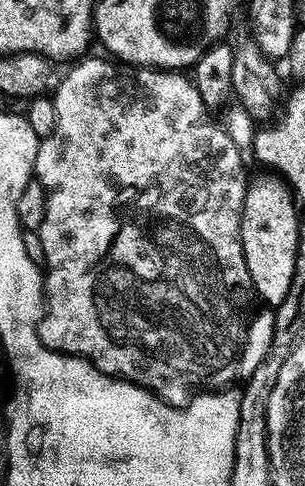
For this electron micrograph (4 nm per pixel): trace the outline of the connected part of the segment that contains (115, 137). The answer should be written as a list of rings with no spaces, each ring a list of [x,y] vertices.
[[[89,56],[81,57],[79,61],[77,61],[81,62],[78,63],[60,83],[58,83],[59,81],[55,83],[55,86],[57,85],[56,94],[54,93],[54,101],[56,103],[56,133],[41,138],[40,147],[36,153],[34,178],[35,181],[42,184],[45,194],[48,195],[48,199],[46,200],[46,216],[42,220],[38,231],[40,239],[42,240],[44,266],[46,267],[46,305],[44,315],[40,318],[40,325],[38,327],[40,343],[46,348],[56,350],[60,354],[70,354],[77,358],[85,359],[91,362],[97,370],[101,370],[104,374],[110,374],[113,378],[123,378],[125,382],[132,382],[136,386],[142,386],[170,406],[186,406],[192,401],[198,388],[216,388],[221,385],[221,383],[219,384],[220,377],[222,377],[227,370],[229,372],[230,367],[240,357],[240,352],[244,344],[246,315],[249,313],[248,294],[250,298],[250,291],[252,290],[250,268],[246,268],[246,256],[242,252],[242,236],[240,235],[242,212],[244,211],[244,197],[250,185],[250,177],[248,178],[247,172],[244,171],[245,155],[235,146],[230,136],[227,135],[225,127],[221,125],[219,121],[216,123],[215,120],[212,119],[213,111],[202,100],[202,96],[198,96],[198,88],[187,73],[173,72],[159,68],[129,68],[127,65],[117,64],[107,57],[104,57],[105,59],[88,57]]]

